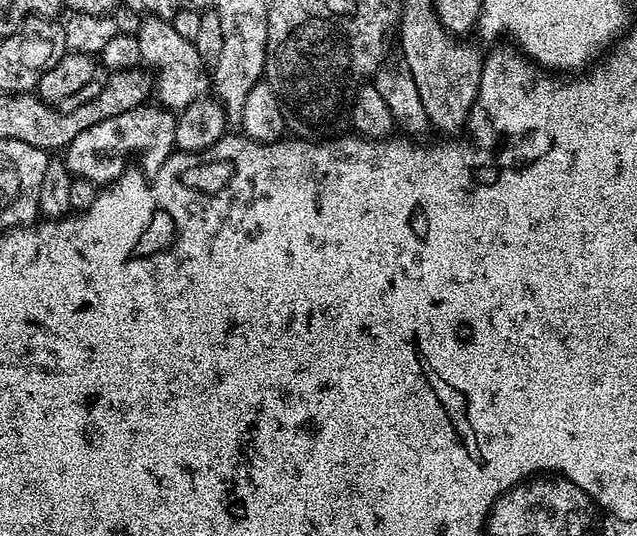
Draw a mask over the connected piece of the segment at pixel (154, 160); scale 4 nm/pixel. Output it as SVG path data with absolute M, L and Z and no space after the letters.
M143 106L128 110L128 114L116 114L116 118L104 118L96 122L96 126L88 126L88 130L76 134L72 142L64 149L66 169L71 177L91 180L101 185L102 176L98 167L102 164L102 156L138 156L137 163L147 177L152 178L162 168L165 162L176 151L177 115L171 109L163 106Z

